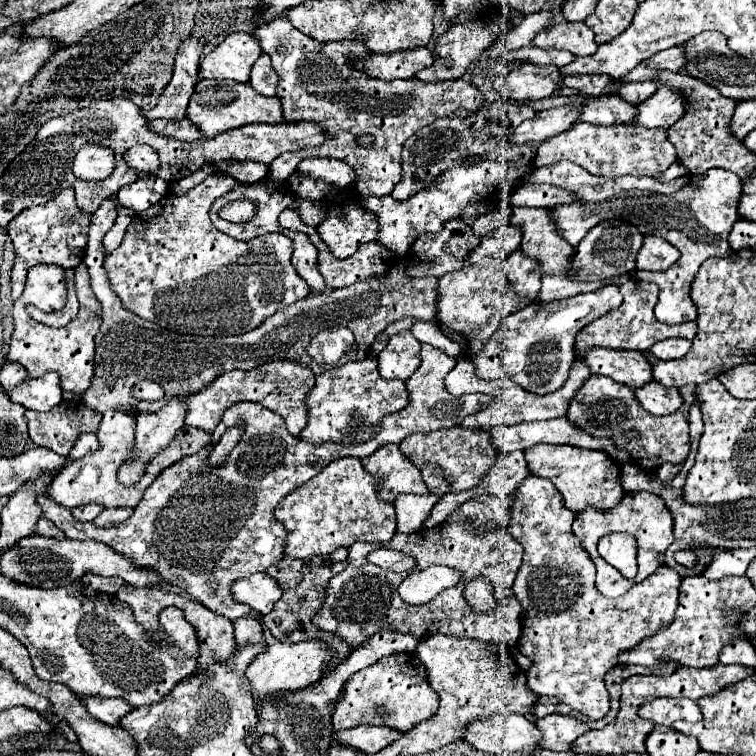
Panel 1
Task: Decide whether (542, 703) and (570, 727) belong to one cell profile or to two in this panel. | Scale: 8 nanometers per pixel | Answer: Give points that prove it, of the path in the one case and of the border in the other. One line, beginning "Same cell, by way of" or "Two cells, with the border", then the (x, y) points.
Two cells, with the border (533, 720), (544, 718), (546, 715), (570, 715), (572, 713)

